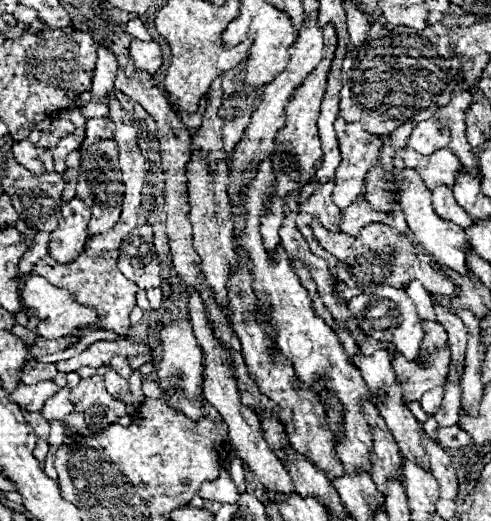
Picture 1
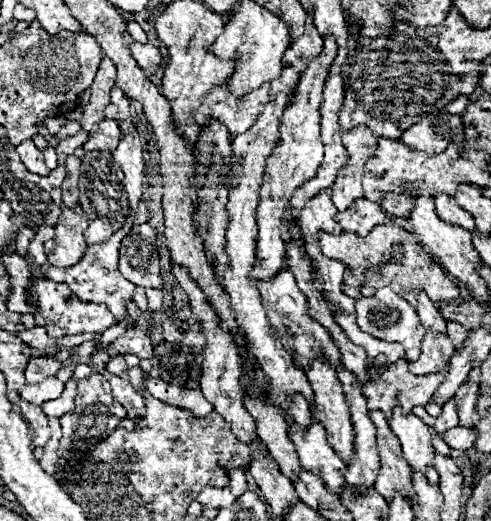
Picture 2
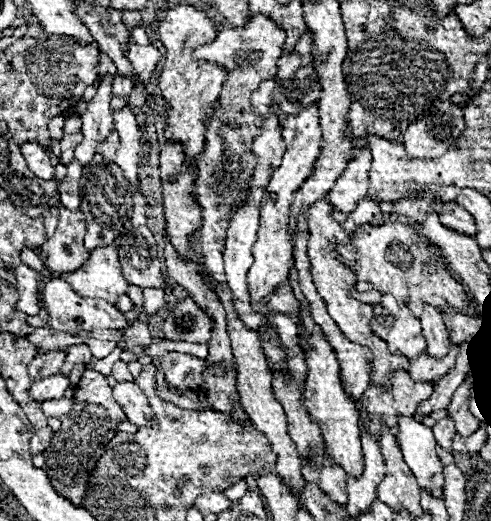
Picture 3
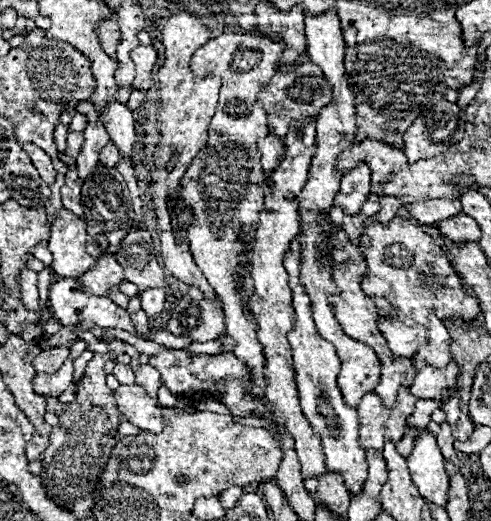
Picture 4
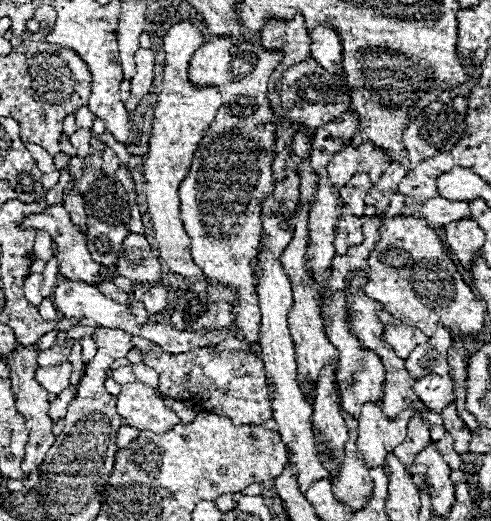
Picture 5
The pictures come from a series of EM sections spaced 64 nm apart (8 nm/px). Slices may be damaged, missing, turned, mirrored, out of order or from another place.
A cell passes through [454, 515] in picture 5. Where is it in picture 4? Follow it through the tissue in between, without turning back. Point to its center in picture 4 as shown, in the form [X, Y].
[458, 509]

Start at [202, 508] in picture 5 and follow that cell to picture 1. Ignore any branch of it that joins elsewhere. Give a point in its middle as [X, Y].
[223, 491]

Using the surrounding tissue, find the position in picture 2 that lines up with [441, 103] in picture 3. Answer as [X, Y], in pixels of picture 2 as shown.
[441, 103]

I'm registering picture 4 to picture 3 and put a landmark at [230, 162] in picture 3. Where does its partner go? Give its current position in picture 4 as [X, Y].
[230, 162]

